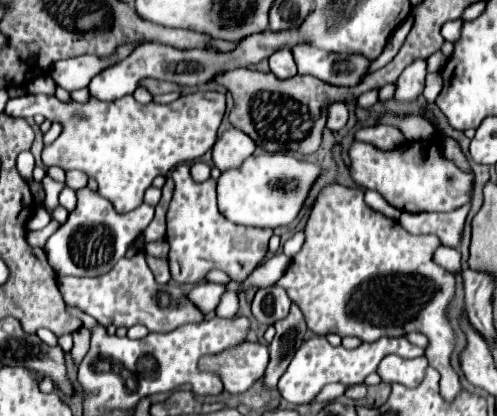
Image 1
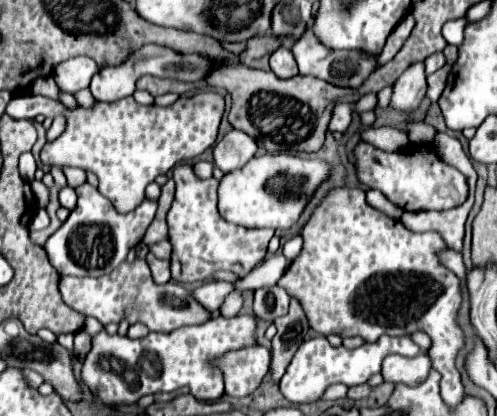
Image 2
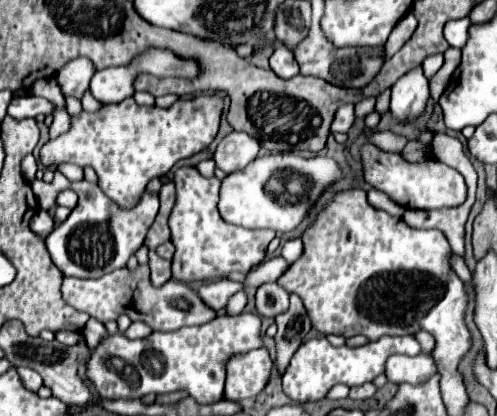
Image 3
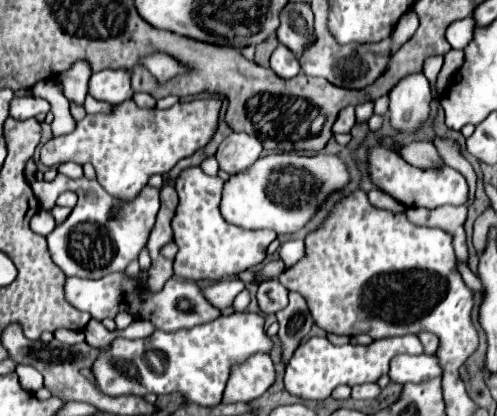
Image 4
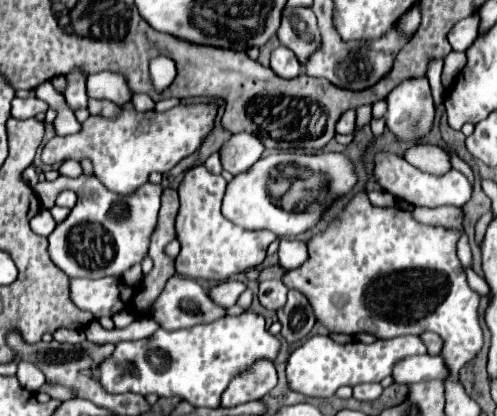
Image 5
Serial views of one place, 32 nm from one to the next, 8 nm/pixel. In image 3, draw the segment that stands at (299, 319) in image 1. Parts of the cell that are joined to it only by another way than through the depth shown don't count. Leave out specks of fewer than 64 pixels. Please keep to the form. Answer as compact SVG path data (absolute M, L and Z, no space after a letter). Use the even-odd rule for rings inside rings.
M290 296L290 308L286 314L276 316L276 326L278 326L278 332L274 336L274 342L276 342L274 368L278 370L278 374L282 374L290 358L302 344L304 336L310 332L310 320L298 296Z

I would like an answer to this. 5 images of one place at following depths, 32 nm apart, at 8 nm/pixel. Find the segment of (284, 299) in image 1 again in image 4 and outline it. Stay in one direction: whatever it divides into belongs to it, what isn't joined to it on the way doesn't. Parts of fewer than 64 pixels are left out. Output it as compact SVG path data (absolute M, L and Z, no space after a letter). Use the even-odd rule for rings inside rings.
M278 280L262 282L256 298L262 314L276 314L288 306L288 290Z

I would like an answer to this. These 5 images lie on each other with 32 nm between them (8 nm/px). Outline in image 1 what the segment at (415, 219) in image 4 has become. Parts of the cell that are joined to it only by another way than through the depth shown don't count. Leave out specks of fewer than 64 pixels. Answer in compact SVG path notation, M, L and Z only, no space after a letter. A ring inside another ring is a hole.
M466 204L464 208L458 208L456 212L446 212L446 214L402 212L402 216L398 218L398 224L402 224L402 228L412 234L434 234L434 236L438 236L440 244L458 248L468 210L470 210L470 204Z

